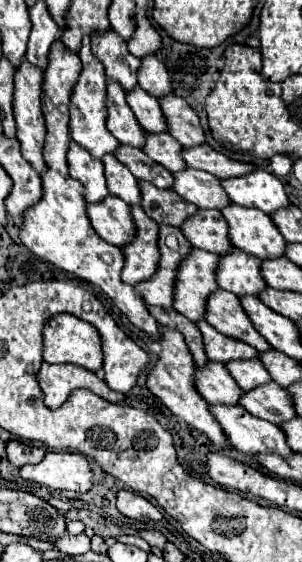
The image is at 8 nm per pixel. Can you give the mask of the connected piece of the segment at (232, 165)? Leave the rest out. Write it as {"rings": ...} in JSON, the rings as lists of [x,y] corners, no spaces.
{"rings":[[[198,145],[192,149],[184,149],[182,155],[188,167],[208,171],[216,175],[218,179],[232,179],[232,177],[240,177],[240,175],[248,175],[256,171],[256,165],[230,159],[222,151],[214,151],[210,145]]]}

